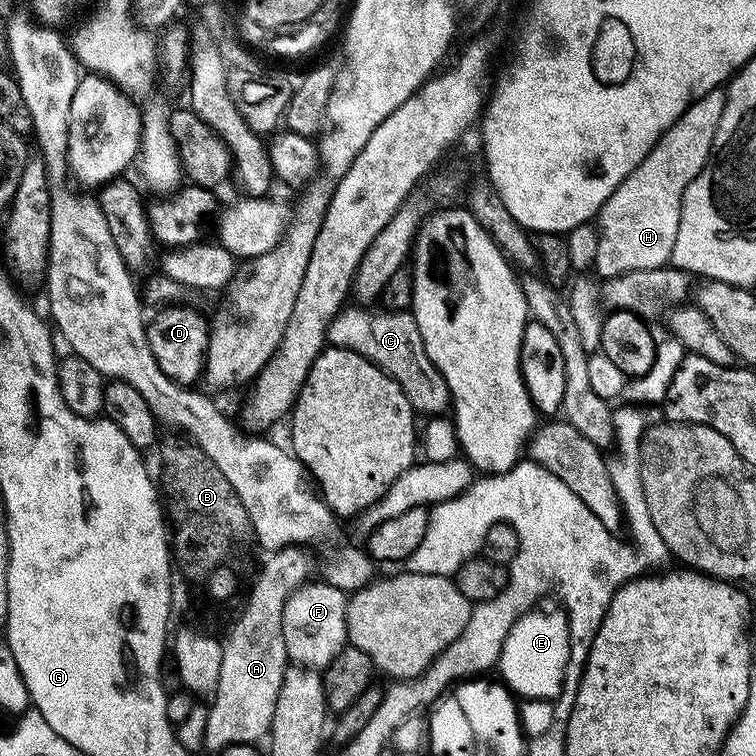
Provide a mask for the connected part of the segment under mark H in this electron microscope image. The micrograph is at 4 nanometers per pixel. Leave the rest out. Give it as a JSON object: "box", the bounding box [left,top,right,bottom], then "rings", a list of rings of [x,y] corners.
{"box":[594,90,723,277],"rings":[[[717,90],[698,98],[656,139],[646,158],[642,158],[634,171],[616,187],[614,194],[606,198],[594,220],[598,234],[594,265],[597,277],[663,268],[671,261],[674,242],[678,238],[684,192],[706,166],[723,109],[723,91]]]}

